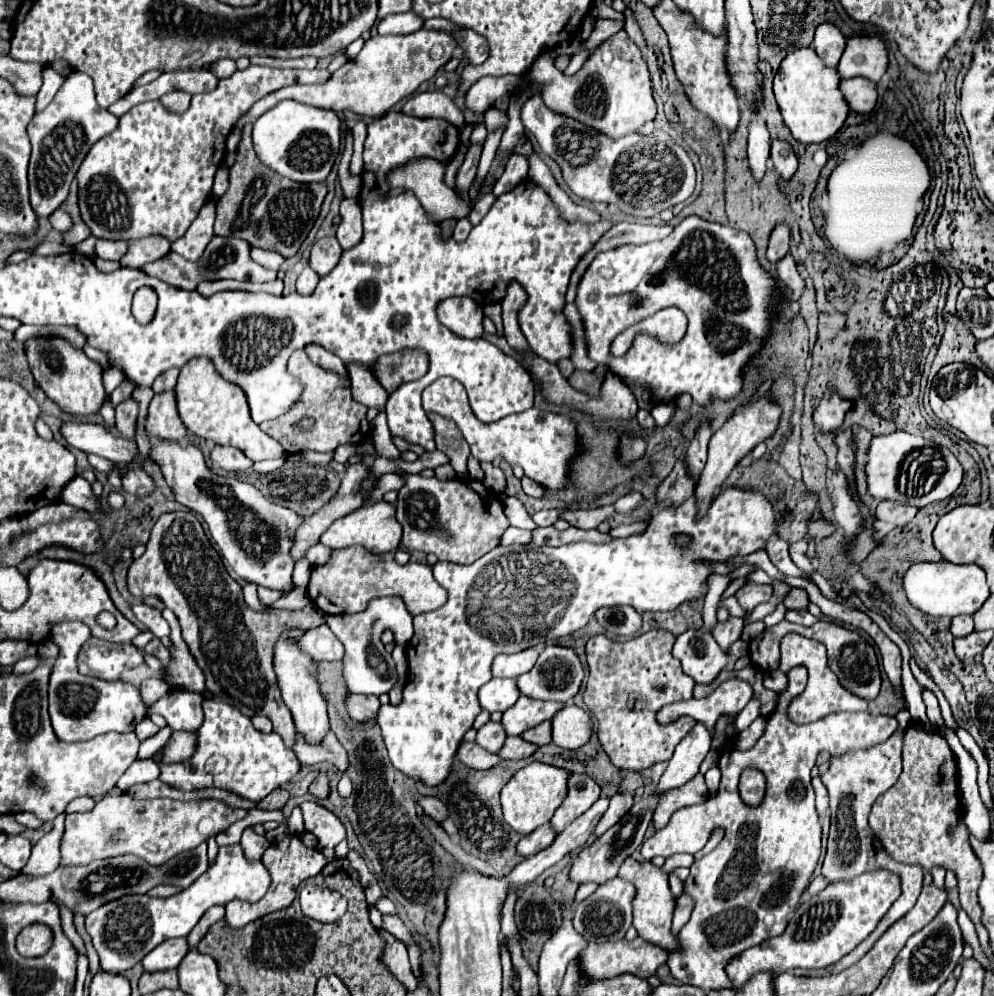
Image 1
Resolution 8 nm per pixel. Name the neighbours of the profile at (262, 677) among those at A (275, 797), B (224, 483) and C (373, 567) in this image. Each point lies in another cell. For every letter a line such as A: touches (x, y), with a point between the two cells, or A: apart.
A: apart
B: touches (218, 551)
C: touches (318, 607)

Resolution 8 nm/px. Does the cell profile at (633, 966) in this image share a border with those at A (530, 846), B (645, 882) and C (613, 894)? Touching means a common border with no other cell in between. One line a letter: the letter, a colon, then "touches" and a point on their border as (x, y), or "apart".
A: apart
B: touches (653, 943)
C: touches (606, 941)

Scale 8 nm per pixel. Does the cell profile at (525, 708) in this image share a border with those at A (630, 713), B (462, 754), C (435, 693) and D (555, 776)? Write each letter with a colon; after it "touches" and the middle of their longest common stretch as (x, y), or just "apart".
A: apart
B: apart
C: apart
D: apart

